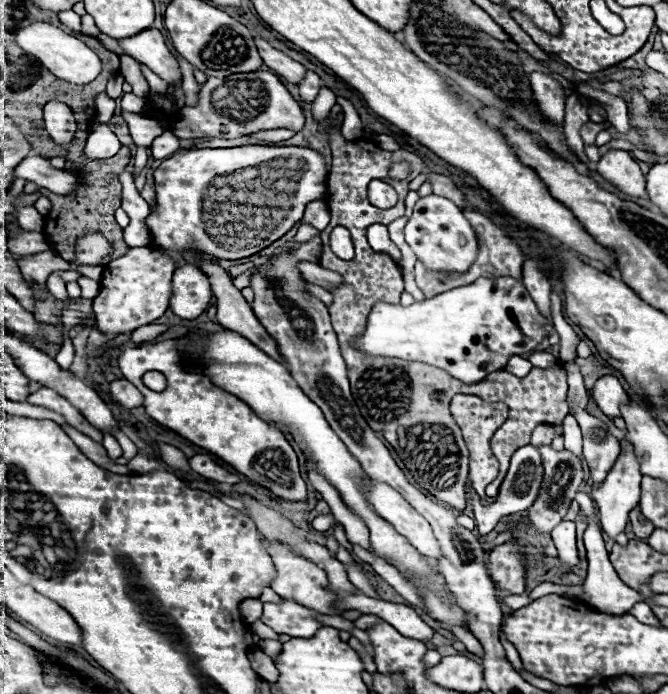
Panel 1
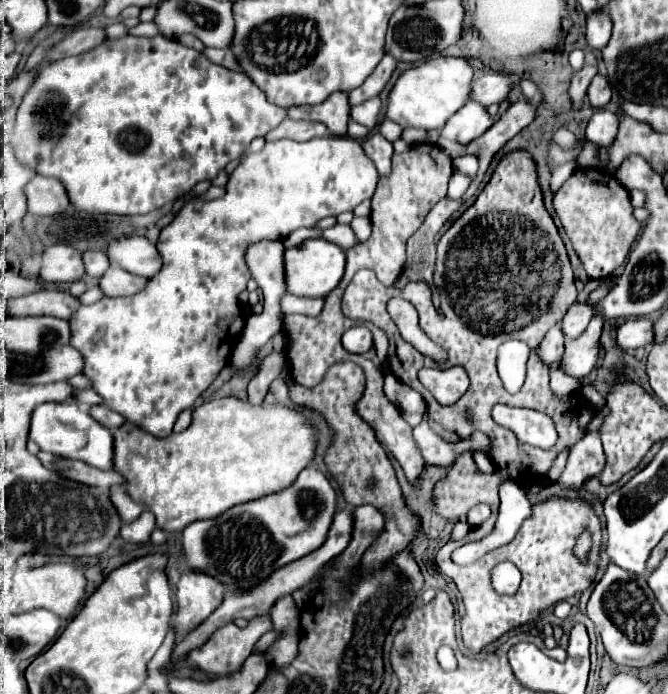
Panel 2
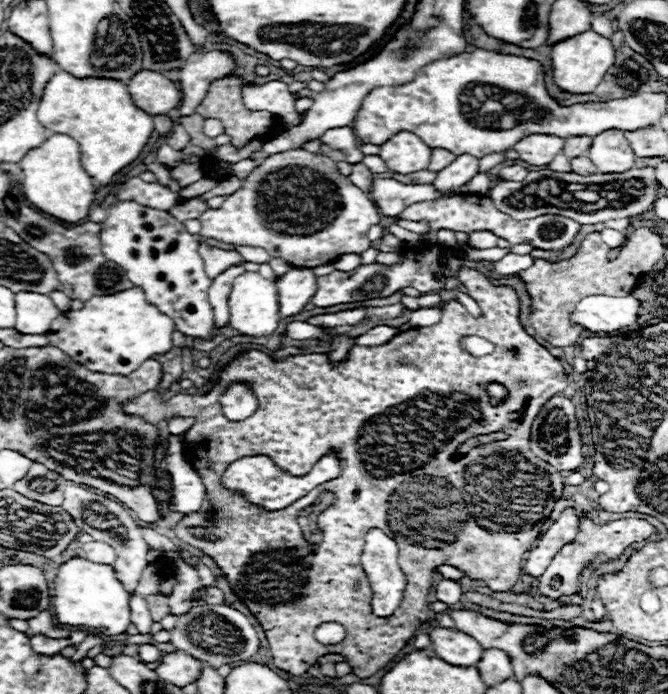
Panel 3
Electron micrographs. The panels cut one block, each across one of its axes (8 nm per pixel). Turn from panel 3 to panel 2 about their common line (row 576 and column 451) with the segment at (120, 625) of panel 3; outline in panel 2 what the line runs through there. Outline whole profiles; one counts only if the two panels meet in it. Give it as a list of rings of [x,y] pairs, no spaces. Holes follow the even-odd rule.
[[[434,56],[416,68],[404,70],[388,96],[388,118],[398,122],[402,128],[426,128],[440,132],[448,118],[470,98],[472,76],[474,68],[470,62],[454,56]]]

